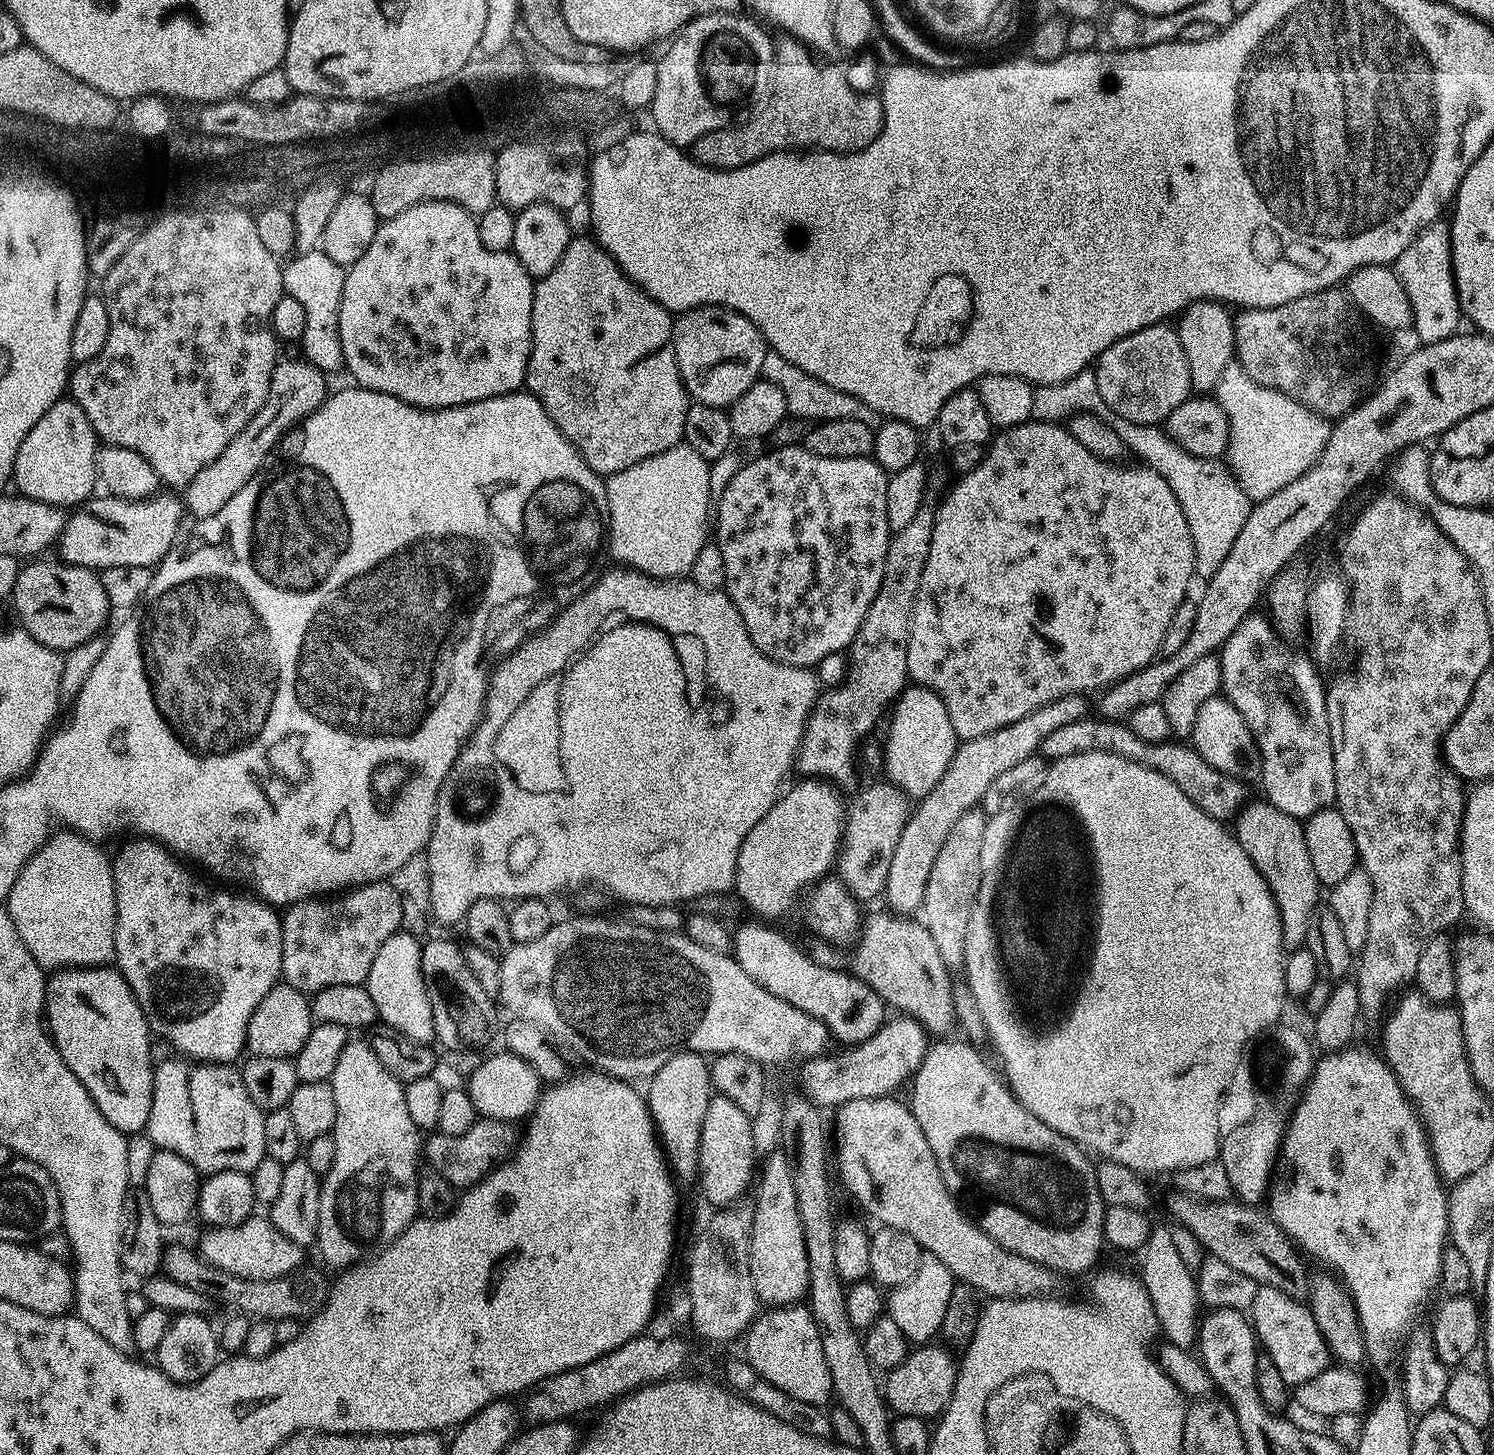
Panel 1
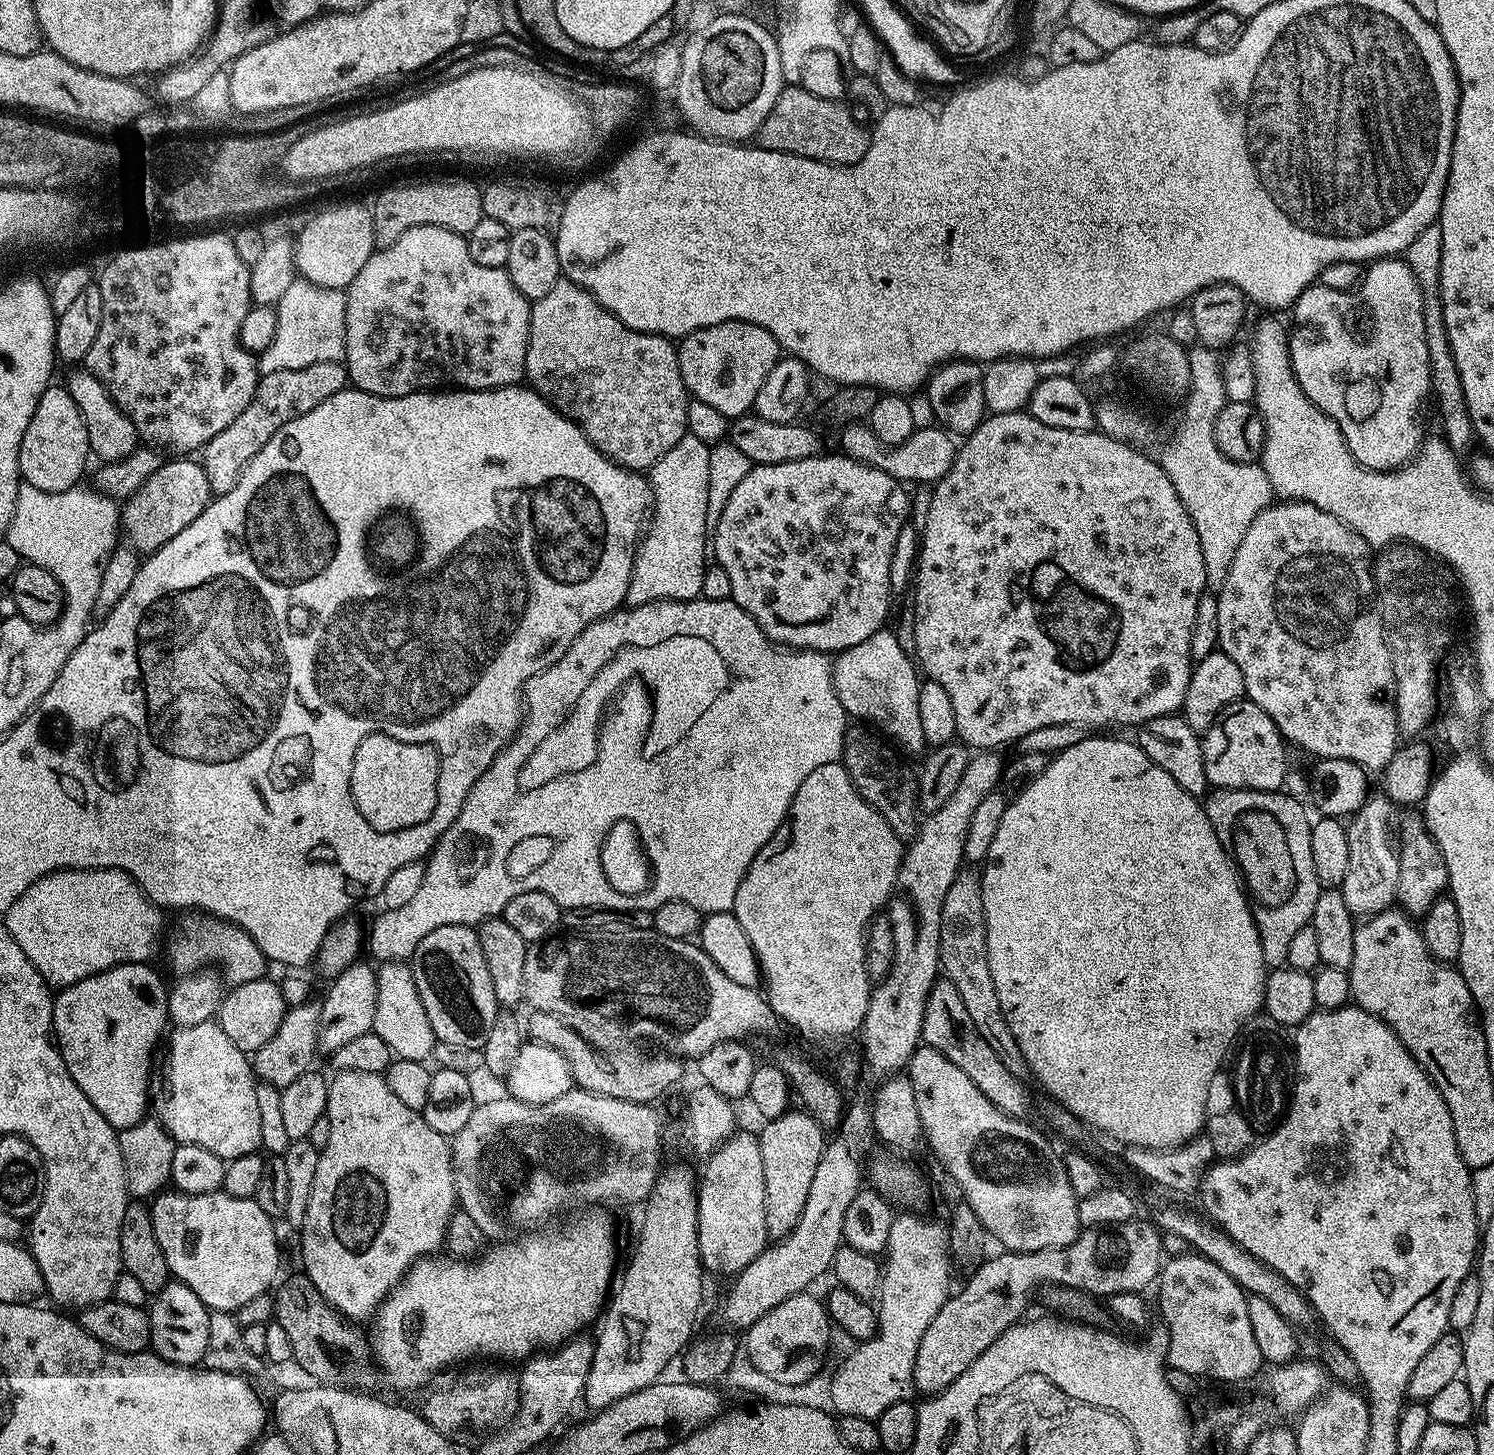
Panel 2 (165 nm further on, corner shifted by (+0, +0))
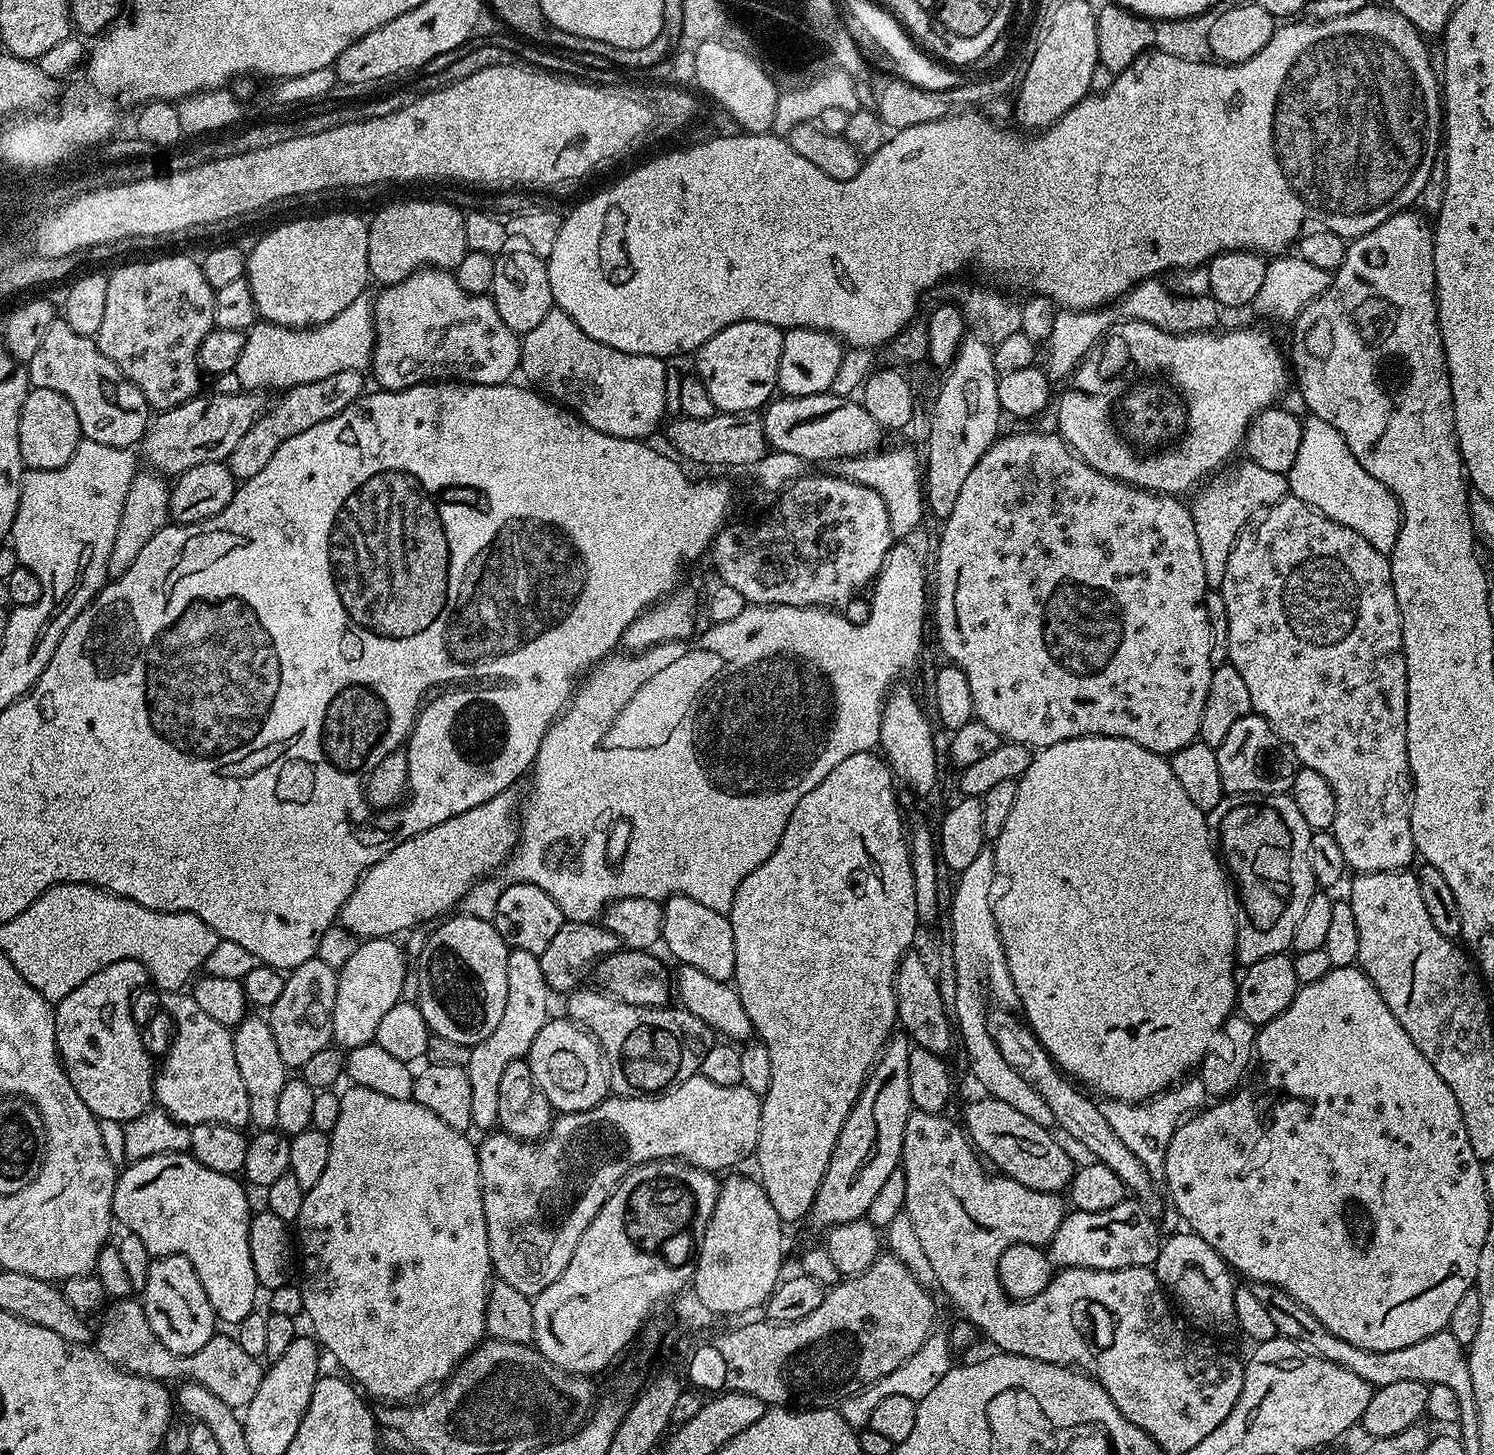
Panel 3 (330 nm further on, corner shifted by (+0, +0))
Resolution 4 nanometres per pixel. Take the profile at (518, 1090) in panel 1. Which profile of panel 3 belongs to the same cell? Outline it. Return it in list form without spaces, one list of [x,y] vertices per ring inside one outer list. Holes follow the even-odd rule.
[[[549,1019],[538,1030],[526,1063],[532,1068],[536,1084],[557,1113],[581,1112],[601,1104],[609,1095],[608,1070],[599,1044],[581,1025],[567,1019]]]

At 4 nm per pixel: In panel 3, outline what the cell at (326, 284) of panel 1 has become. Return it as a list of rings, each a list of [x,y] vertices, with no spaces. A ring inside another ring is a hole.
[[[365,292],[332,320],[313,328],[282,327],[265,320],[257,321],[247,331],[246,344],[233,372],[239,387],[251,392],[262,392],[264,388],[287,390],[343,370],[365,371],[371,365],[375,340],[374,304],[373,297]]]

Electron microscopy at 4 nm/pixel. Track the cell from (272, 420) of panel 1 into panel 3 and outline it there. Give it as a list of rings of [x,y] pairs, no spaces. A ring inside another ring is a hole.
[[[358,369],[343,370],[338,374],[332,374],[328,378],[321,378],[318,381],[310,381],[305,384],[294,385],[283,393],[284,396],[276,405],[269,407],[257,420],[250,430],[246,430],[242,442],[234,446],[226,461],[228,468],[237,481],[243,482],[254,478],[266,467],[266,462],[274,458],[274,450],[286,442],[286,438],[294,438],[294,434],[302,434],[302,430],[310,430],[310,426],[318,426],[318,422],[326,422],[326,418],[334,418],[346,406],[350,406],[359,400],[364,388],[365,373]]]

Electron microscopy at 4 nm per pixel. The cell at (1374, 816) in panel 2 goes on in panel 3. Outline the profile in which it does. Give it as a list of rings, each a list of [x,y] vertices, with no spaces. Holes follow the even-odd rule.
[[[1287,495],[1274,506],[1265,508],[1259,516],[1249,520],[1248,525],[1236,539],[1234,550],[1226,562],[1226,578],[1218,589],[1222,602],[1226,602],[1226,622],[1228,623],[1228,663],[1242,674],[1246,681],[1252,703],[1252,712],[1266,718],[1270,726],[1294,750],[1297,761],[1310,770],[1318,770],[1330,786],[1336,799],[1334,822],[1330,829],[1332,837],[1342,850],[1348,868],[1353,873],[1399,872],[1407,869],[1412,856],[1417,855],[1416,843],[1412,837],[1412,771],[1408,765],[1406,750],[1406,710],[1408,709],[1408,683],[1406,682],[1406,662],[1402,646],[1402,626],[1398,602],[1394,598],[1392,566],[1389,557],[1376,552],[1362,534],[1323,516],[1317,508],[1310,507],[1297,496]]]

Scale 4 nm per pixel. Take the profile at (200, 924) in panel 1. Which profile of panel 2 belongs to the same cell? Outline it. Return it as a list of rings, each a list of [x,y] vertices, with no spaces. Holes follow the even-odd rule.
[[[207,914],[181,916],[184,917],[180,920],[176,941],[168,948],[168,960],[172,963],[177,977],[186,976],[189,972],[197,972],[198,969],[216,962],[212,960],[221,960],[224,963],[222,975],[232,986],[261,979],[267,973],[264,971],[270,968],[270,962],[262,954],[262,950],[258,950],[258,944],[246,934],[246,930],[234,926],[229,920],[219,920],[217,916]]]

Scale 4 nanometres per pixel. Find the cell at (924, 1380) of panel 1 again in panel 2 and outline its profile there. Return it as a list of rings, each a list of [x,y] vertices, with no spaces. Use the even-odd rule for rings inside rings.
[[[1143,1218],[1127,1220],[1121,1224],[1110,1224],[1107,1228],[1084,1228],[1080,1236],[1070,1246],[1061,1248],[1047,1248],[1037,1252],[1010,1252],[1001,1251],[1001,1256],[989,1255],[984,1264],[964,1281],[961,1292],[953,1291],[947,1302],[934,1314],[934,1322],[926,1326],[926,1334],[922,1334],[922,1342],[918,1346],[918,1358],[914,1358],[914,1382],[917,1393],[935,1394],[946,1390],[986,1346],[990,1346],[1010,1326],[1021,1323],[1025,1319],[1024,1311],[1032,1300],[1039,1284],[1052,1284],[1056,1288],[1076,1288],[1079,1292],[1087,1292],[1093,1298],[1111,1298],[1123,1292],[1143,1293],[1143,1288],[1148,1288],[1157,1283],[1162,1267],[1160,1256],[1161,1233],[1155,1223],[1148,1224]]]

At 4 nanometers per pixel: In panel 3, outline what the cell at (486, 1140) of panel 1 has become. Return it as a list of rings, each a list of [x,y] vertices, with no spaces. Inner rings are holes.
[[[697,1074],[691,1076],[689,1080],[682,1082],[676,1088],[671,1088],[669,1092],[665,1092],[662,1096],[630,1098],[629,1096],[612,1094],[604,1099],[601,1104],[594,1106],[590,1110],[566,1112],[557,1115],[548,1133],[539,1140],[520,1140],[517,1136],[512,1136],[509,1132],[503,1130],[489,1131],[485,1135],[488,1137],[482,1142],[479,1141],[476,1157],[478,1158],[478,1174],[480,1175],[480,1189],[482,1190],[482,1206],[486,1214],[486,1234],[488,1235],[488,1245],[490,1246],[495,1275],[510,1286],[514,1286],[514,1290],[522,1290],[522,1294],[526,1294],[530,1298],[535,1298],[542,1290],[546,1290],[546,1286],[550,1286],[550,1282],[557,1280],[566,1270],[566,1266],[570,1262],[570,1258],[574,1254],[582,1234],[586,1234],[586,1226],[590,1226],[590,1222],[594,1222],[598,1210],[602,1210],[602,1206],[610,1198],[613,1190],[639,1164],[648,1164],[652,1160],[673,1159],[692,1164],[695,1168],[701,1168],[702,1171],[713,1174],[735,1169],[732,1167],[739,1160],[746,1159],[747,1156],[749,1159],[758,1146],[758,1138],[760,1137],[760,1101],[761,1097],[755,1096],[743,1084],[733,1088],[730,1086],[714,1086],[714,1082],[710,1082],[704,1076]]]

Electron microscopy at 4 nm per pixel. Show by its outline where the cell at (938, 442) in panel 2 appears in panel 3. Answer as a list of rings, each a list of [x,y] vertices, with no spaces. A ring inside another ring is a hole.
[[[819,392],[809,396],[776,398],[763,409],[762,419],[769,449],[785,452],[805,462],[853,460],[856,456],[877,451],[885,443],[885,429],[866,414],[859,399],[847,396]]]

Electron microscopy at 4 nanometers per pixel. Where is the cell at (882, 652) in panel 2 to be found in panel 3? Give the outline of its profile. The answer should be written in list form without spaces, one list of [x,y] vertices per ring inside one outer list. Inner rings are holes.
[[[906,688],[893,689],[880,716],[879,747],[893,775],[918,794],[930,793],[938,780],[938,754],[932,728],[917,700]]]

